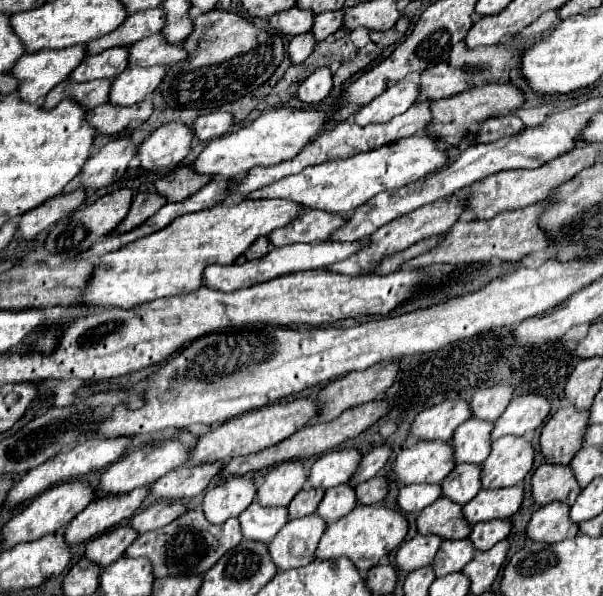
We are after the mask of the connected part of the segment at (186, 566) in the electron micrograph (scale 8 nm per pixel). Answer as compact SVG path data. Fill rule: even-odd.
M192 505L186 513L174 519L170 525L140 535L124 553L124 557L146 557L152 563L154 577L202 577L228 549L238 545L242 539L238 519L228 519L222 525L206 521L200 505Z

